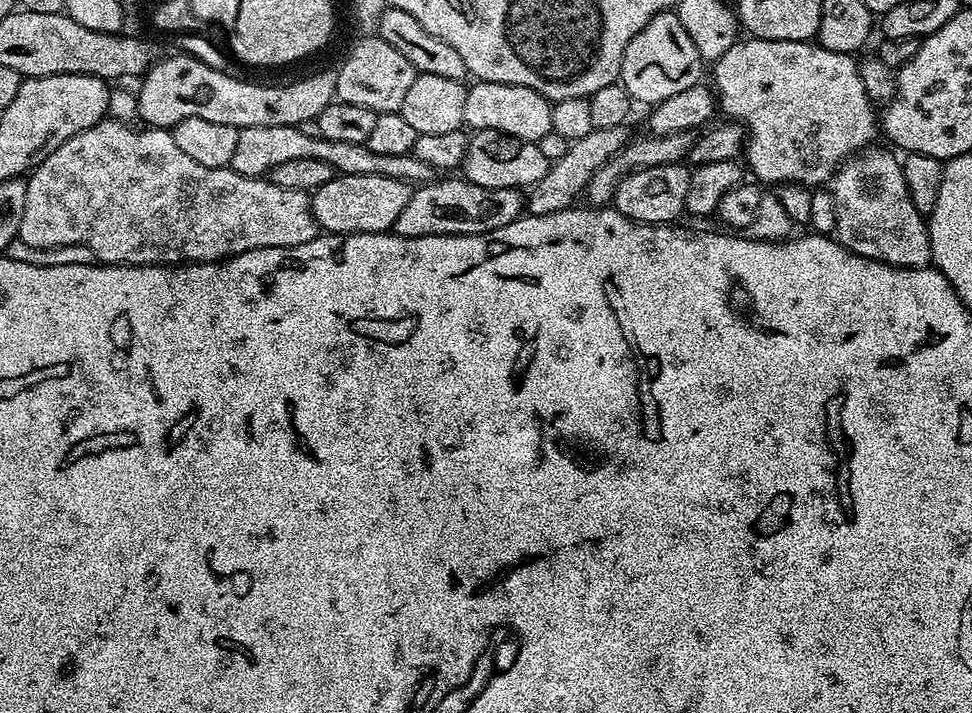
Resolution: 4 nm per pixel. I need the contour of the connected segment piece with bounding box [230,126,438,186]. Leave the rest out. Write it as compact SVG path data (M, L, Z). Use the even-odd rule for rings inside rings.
M250 126L240 129L238 143L234 146L234 158L231 168L243 176L264 178L282 162L293 161L294 158L314 158L326 162L333 173L346 176L358 174L378 174L399 180L407 180L413 186L431 184L437 179L437 169L430 167L427 162L419 161L411 154L374 154L367 144L354 142L330 142L322 137L310 138L303 135L297 126Z

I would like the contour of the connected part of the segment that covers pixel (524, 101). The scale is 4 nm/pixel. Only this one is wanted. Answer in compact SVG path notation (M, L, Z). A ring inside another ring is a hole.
M476 80L466 94L464 123L472 130L498 130L519 140L537 142L552 130L552 104L538 90L502 82Z

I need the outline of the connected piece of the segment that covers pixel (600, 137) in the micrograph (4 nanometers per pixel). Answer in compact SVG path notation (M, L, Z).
M625 125L610 126L609 128L593 128L586 138L578 138L567 145L565 153L557 160L549 163L546 174L537 184L533 184L526 192L526 212L530 216L541 216L542 214L554 214L577 203L576 195L587 189L588 182L602 165L614 154L623 150L630 139L629 129Z

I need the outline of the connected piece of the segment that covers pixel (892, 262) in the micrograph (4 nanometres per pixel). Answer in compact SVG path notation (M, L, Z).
M869 146L836 169L830 191L836 211L835 239L854 254L895 268L923 268L932 259L926 218L910 202L904 165L895 151Z

